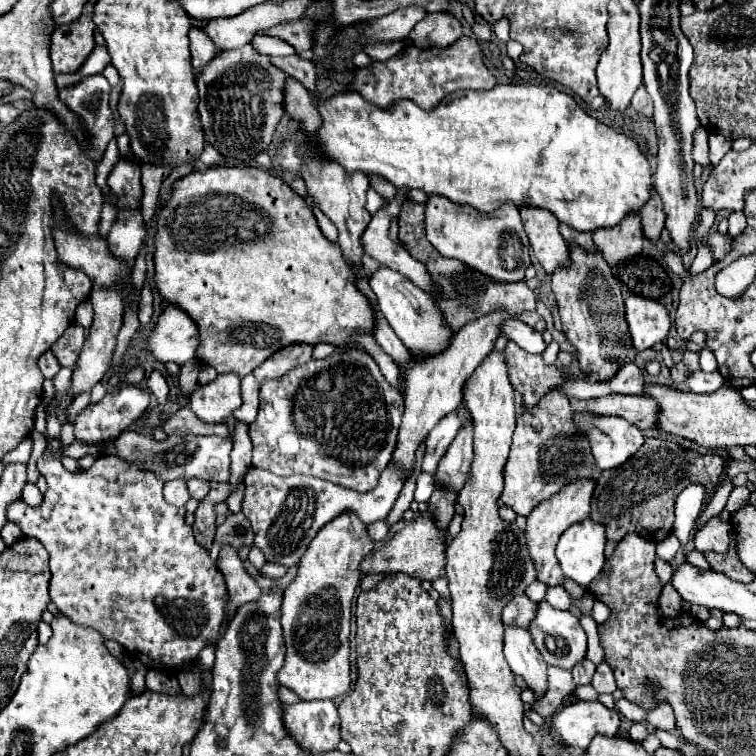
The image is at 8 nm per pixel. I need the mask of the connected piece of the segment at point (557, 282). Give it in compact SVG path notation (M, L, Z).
M570 244L570 258L572 266L568 270L556 270L552 274L552 290L558 302L562 330L566 340L576 348L582 374L594 374L600 382L606 382L618 374L626 356L630 356L630 360L636 356L634 346L630 346L630 330L624 316L622 284L600 252L588 254Z

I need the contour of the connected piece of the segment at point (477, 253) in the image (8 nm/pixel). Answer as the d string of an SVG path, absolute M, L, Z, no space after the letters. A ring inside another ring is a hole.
M430 196L424 206L426 236L440 254L446 258L456 258L496 282L518 282L524 278L524 270L530 266L530 242L522 228L520 212L514 204L502 204L500 218L464 208L442 196Z

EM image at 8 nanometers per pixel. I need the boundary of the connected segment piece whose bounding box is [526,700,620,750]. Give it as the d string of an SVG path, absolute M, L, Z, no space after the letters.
M594 700L594 702L574 702L568 704L560 710L560 714L556 714L550 720L540 718L536 712L528 710L526 716L536 724L536 726L550 726L554 728L562 742L566 746L574 746L574 748L582 748L586 750L590 740L596 734L606 734L606 736L614 736L620 728L620 714L616 708L606 708L602 702Z

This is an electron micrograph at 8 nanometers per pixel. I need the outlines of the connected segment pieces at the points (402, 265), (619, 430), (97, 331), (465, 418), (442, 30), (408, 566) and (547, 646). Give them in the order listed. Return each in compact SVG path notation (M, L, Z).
M398 190L398 198L396 198L394 202L388 202L384 208L380 208L380 210L372 216L372 222L368 224L368 228L366 228L364 236L362 236L362 240L364 240L364 252L368 252L368 254L370 254L372 258L376 258L380 264L384 264L384 266L388 266L388 268L400 272L400 274L406 276L406 278L410 278L410 282L414 282L416 286L420 286L420 290L424 290L424 292L428 292L430 296L438 298L438 286L436 286L436 282L432 282L430 272L426 270L426 266L424 266L422 262L418 262L416 258L412 258L406 248L396 246L396 244L388 238L390 220L392 220L392 218L398 218L400 208L402 208L402 200L406 200L406 198L408 198L408 190Z
M574 414L574 424L586 434L600 470L620 466L644 444L642 432L620 416Z
M92 290L90 302L94 306L94 322L90 326L90 334L84 342L76 370L72 374L72 392L76 396L84 390L92 390L92 386L104 378L104 374L110 366L112 350L116 346L116 334L122 326L122 316L124 316L124 304L122 304L122 298L118 296L116 290Z
M462 400L454 412L446 414L430 430L430 434L426 438L426 454L424 454L424 462L422 462L422 472L434 474L438 460L448 450L448 446L456 438L458 430L462 430L466 426L472 426L472 418L470 418L470 410L466 410L466 402Z
M428 14L422 22L414 26L414 30L408 36L408 42L418 48L444 48L456 42L460 36L460 22L452 14Z
M420 514L418 520L412 520L402 530L398 530L390 542L372 550L372 554L366 558L366 564L362 566L362 572L404 572L414 578L434 582L446 574L446 546L448 532L436 526L430 514Z
M542 600L538 604L536 618L534 618L534 622L530 622L528 632L530 632L536 648L540 650L540 654L544 656L548 666L572 668L576 662L580 662L586 656L586 632L582 630L578 616L574 616L572 612L556 610L546 600Z

